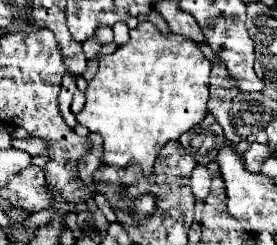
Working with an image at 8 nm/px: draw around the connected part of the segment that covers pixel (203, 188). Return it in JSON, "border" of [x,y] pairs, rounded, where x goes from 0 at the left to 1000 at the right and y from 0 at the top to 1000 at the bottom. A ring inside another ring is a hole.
{"border":[[[711,673],[697,690],[697,714],[690,714],[690,771],[697,771],[697,796],[718,812],[718,820],[740,820],[747,796],[755,796],[755,755],[762,755],[762,714],[747,698],[740,673]]]}

